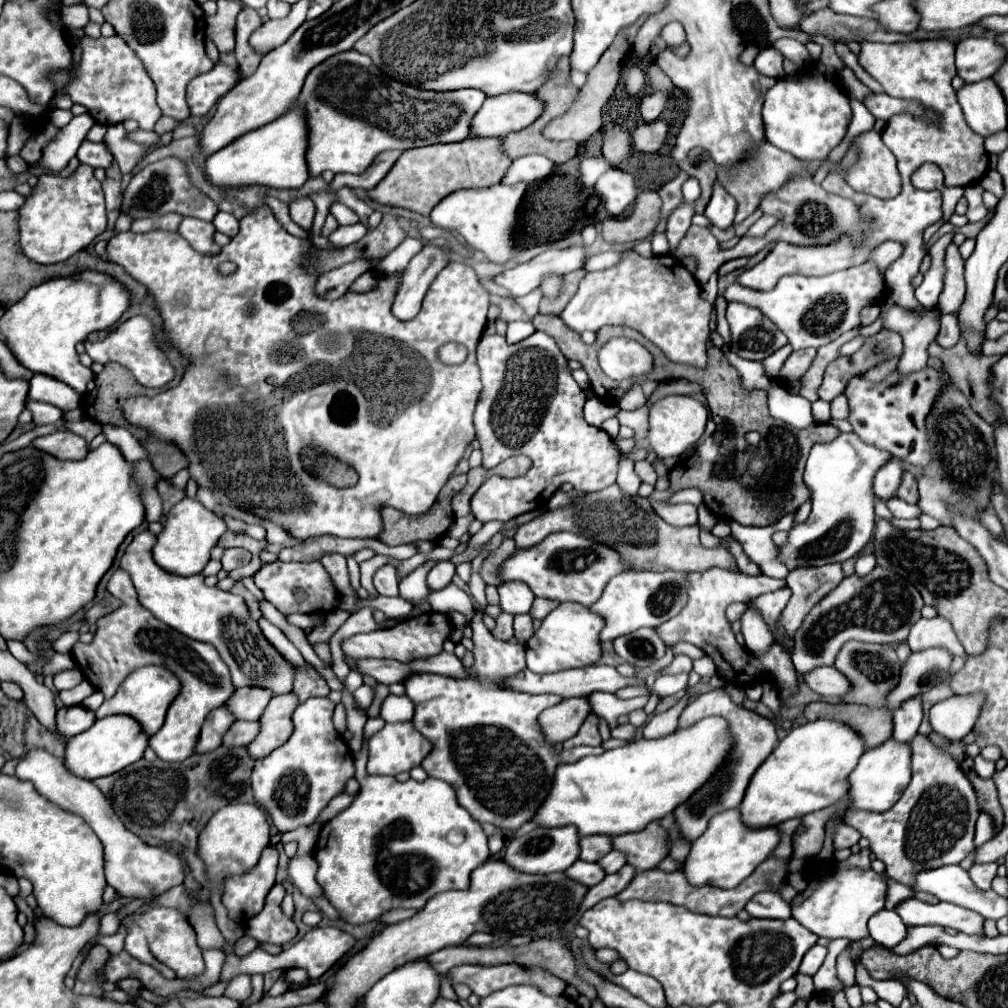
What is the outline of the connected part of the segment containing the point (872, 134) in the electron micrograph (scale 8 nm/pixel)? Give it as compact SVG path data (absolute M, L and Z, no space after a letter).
M868 130L864 134L858 134L856 138L852 138L850 146L858 148L858 160L856 164L852 164L850 168L844 168L844 178L846 182L864 194L872 194L876 198L892 198L900 192L900 174L896 170L896 158L894 154L884 146L880 134L876 130Z

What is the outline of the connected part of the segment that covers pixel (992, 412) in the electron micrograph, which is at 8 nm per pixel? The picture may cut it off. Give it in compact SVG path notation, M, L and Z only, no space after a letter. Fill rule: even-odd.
M963 337L950 350L946 348L940 350L940 344L932 342L932 352L928 354L940 358L946 370L952 370L952 380L966 394L972 408L988 424L992 424L992 420L996 420L998 416L998 406L992 404L992 400L988 398L988 378L990 378L990 366L1001 356L986 356L984 352L972 352L966 346Z

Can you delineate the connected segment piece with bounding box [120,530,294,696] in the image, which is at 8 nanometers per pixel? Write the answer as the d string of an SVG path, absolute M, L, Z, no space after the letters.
M144 530L134 536L120 560L120 568L124 568L134 582L140 604L150 610L158 620L176 628L184 636L212 644L220 652L224 664L228 664L234 688L260 686L274 692L274 696L288 694L294 682L292 664L288 664L288 660L284 660L284 656L280 656L280 652L276 652L272 644L268 644L268 640L260 632L258 622L252 618L244 598L232 592L222 592L218 588L208 588L202 574L184 578L164 572L152 560L154 544L156 536L150 530Z

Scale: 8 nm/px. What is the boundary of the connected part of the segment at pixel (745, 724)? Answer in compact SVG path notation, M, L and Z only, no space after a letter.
M724 688L710 690L702 696L698 696L694 702L690 702L678 718L678 728L688 728L688 726L692 726L698 720L708 718L708 716L722 716L728 722L728 736L732 740L732 748L730 748L726 760L710 776L710 780L702 788L698 788L686 802L676 806L674 818L676 818L676 826L678 826L684 842L694 842L706 830L706 826L714 814L740 806L744 790L746 790L752 774L768 758L768 754L772 752L772 748L778 740L776 726L770 720L766 720L766 718L762 718L762 716L758 716L742 706L736 706Z

